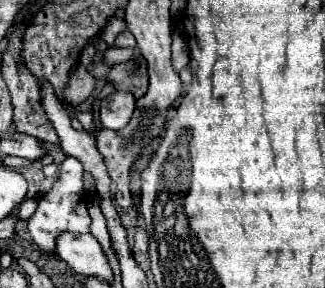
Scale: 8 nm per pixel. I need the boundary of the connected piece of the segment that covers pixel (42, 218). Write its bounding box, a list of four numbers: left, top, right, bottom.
[29,157,91,253]

